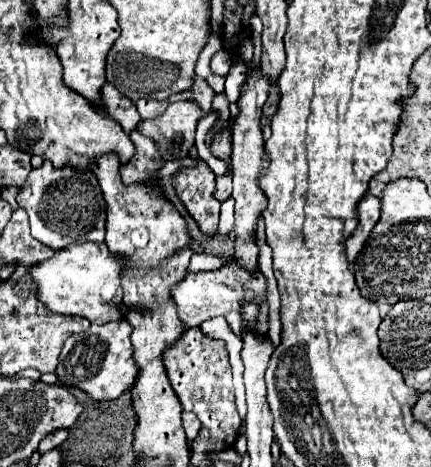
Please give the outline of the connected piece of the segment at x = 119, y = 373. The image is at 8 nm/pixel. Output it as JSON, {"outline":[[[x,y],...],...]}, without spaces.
{"outline":[[[127,320],[111,322],[105,326],[91,324],[89,330],[71,336],[59,356],[59,366],[55,370],[59,382],[67,388],[79,388],[87,392],[93,400],[115,400],[135,384],[139,366],[133,360],[131,344],[131,324]]]}

